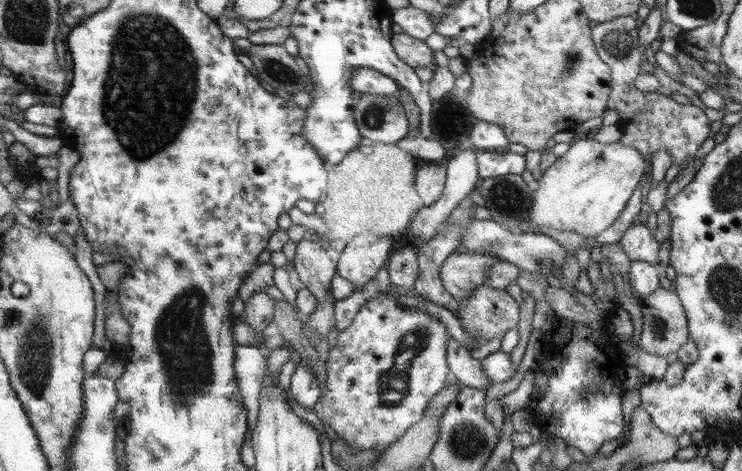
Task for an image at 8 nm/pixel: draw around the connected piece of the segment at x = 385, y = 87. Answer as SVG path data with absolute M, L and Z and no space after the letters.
M356 67L351 72L349 85L357 95L361 93L380 94L399 98L399 85L392 77L368 67Z

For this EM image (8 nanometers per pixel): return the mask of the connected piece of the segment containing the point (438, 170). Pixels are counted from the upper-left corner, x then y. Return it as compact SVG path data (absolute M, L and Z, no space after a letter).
M424 165L417 170L415 176L415 189L422 199L424 207L434 204L445 189L447 168L441 165Z

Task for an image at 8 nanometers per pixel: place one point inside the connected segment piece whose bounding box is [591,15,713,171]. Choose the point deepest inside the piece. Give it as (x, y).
(650, 121)

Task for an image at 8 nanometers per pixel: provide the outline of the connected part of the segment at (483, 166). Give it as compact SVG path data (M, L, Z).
M508 149L477 152L477 165L481 179L506 176L507 174L523 175L527 171L526 157L512 153Z

